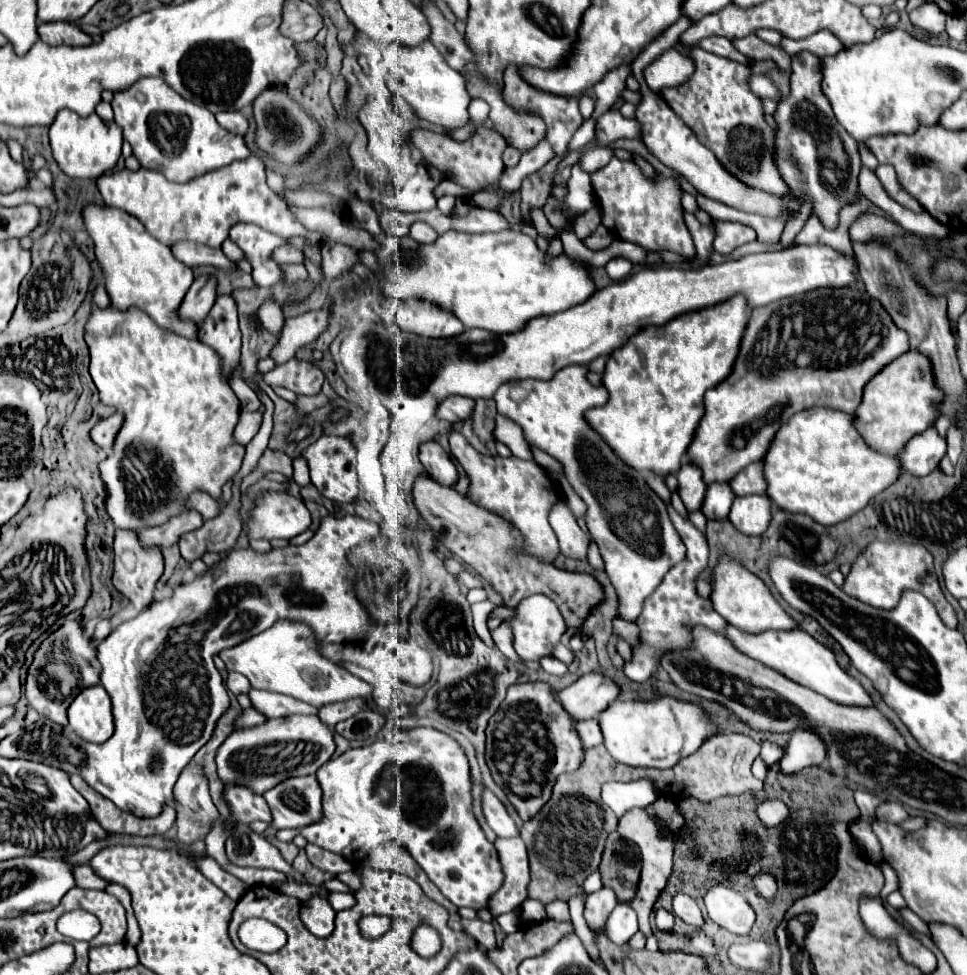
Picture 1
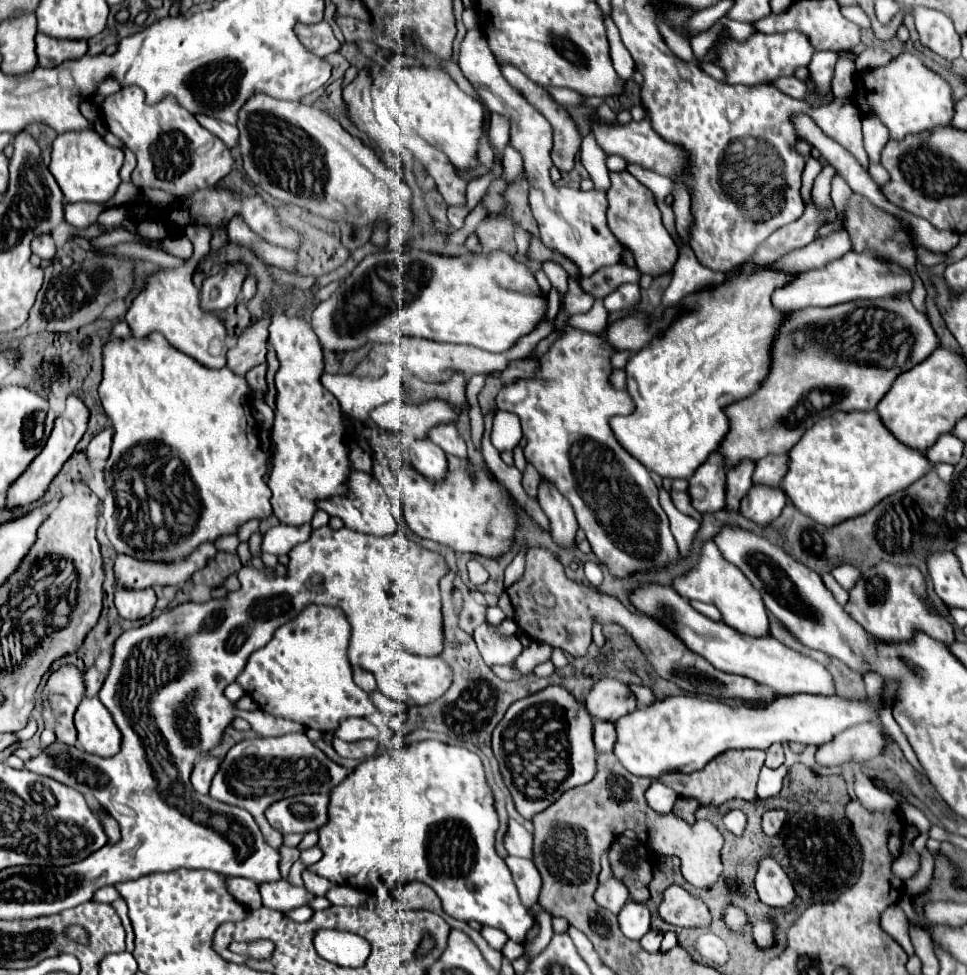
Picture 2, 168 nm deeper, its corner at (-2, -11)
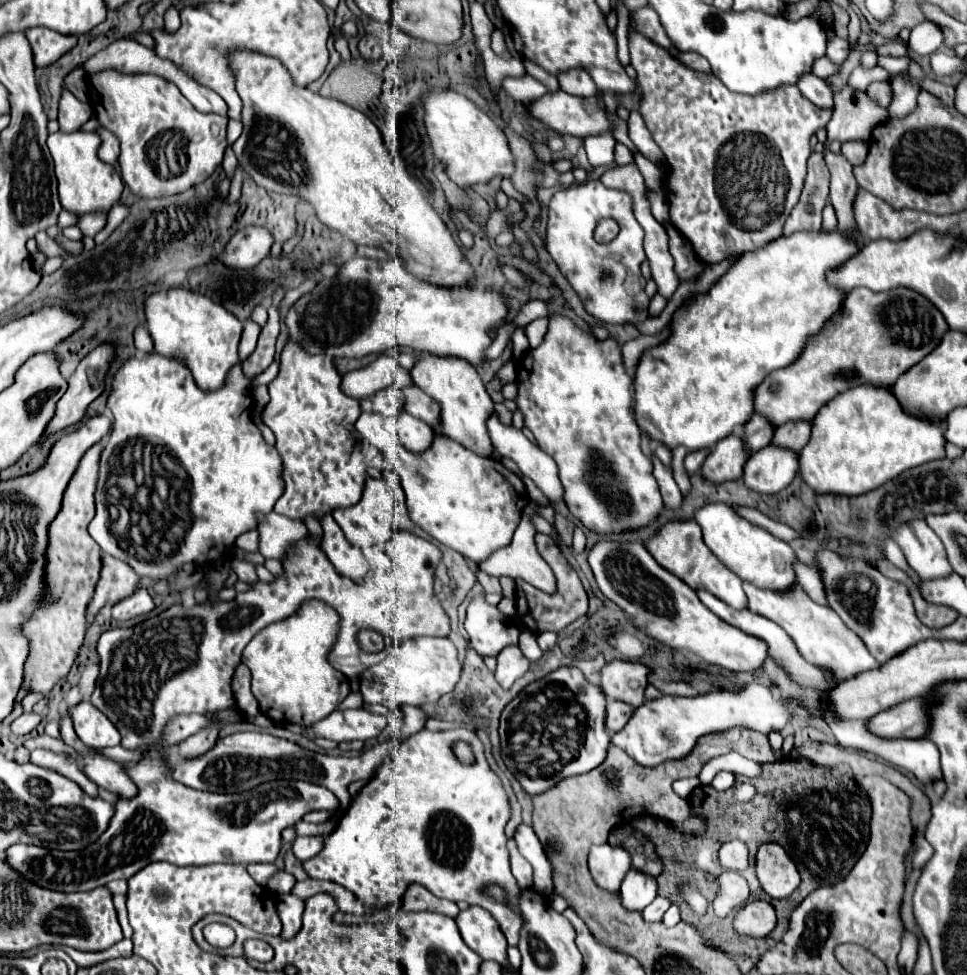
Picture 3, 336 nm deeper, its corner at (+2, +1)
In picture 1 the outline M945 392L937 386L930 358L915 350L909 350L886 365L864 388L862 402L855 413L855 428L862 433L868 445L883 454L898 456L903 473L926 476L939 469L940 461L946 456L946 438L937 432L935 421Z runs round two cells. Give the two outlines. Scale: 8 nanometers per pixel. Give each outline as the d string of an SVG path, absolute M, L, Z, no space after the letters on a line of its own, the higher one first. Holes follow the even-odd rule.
M909 350L886 365L864 388L862 402L855 413L855 428L862 433L868 445L883 454L899 456L911 438L935 425L939 407L945 398L945 392L937 386L930 358L915 350Z
M935 425L911 438L898 456L903 473L926 476L939 469L940 461L946 456L946 443L946 438L937 432Z

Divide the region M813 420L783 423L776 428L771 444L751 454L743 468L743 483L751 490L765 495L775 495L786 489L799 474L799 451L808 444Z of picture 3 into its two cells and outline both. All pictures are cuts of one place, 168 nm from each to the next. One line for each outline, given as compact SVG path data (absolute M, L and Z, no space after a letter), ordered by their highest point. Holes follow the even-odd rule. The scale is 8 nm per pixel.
M797 420L795 422L783 423L783 425L777 426L771 444L799 452L808 444L812 429L813 420Z
M767 444L751 454L743 468L743 483L751 490L775 495L786 489L799 474L799 452Z

